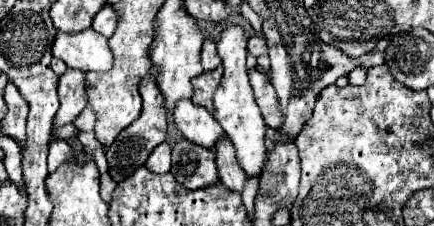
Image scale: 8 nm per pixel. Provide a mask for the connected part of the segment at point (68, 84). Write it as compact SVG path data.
M71 68L59 78L61 106L53 118L53 132L61 126L73 124L73 120L79 116L79 112L87 106L87 100L83 94L83 78L85 78L85 72L71 70Z

